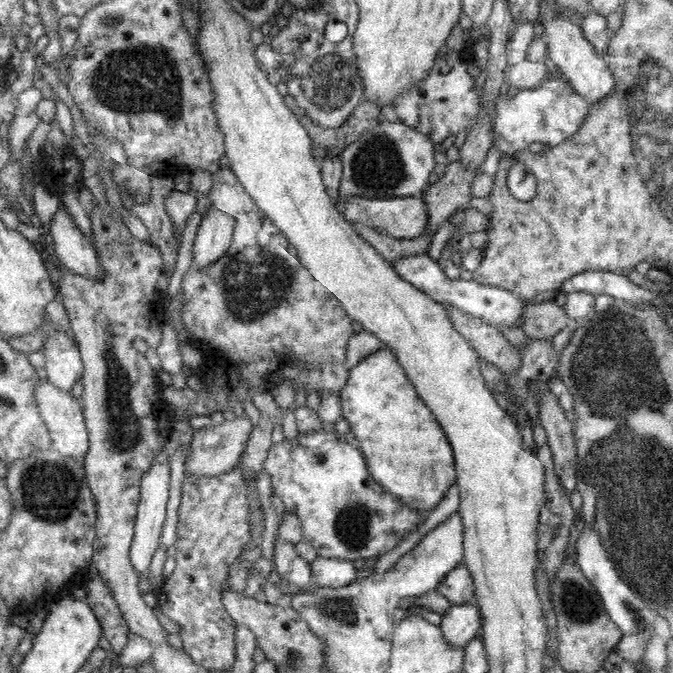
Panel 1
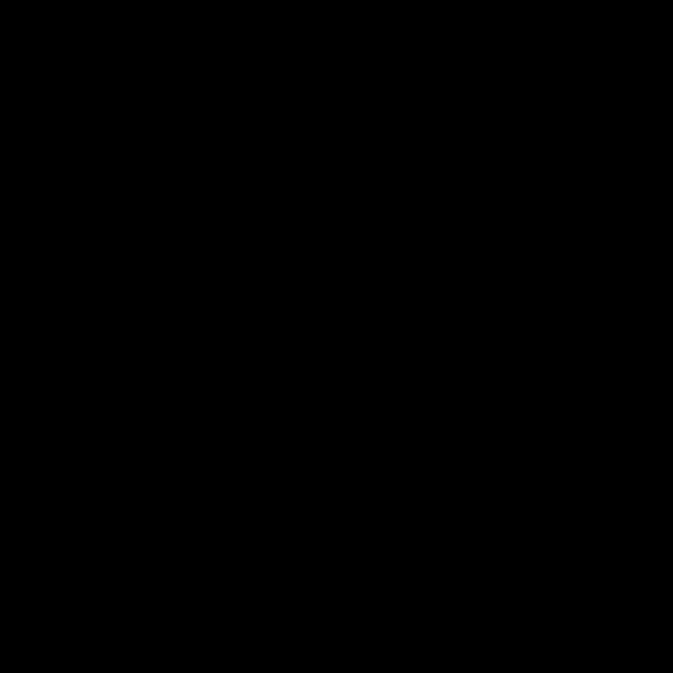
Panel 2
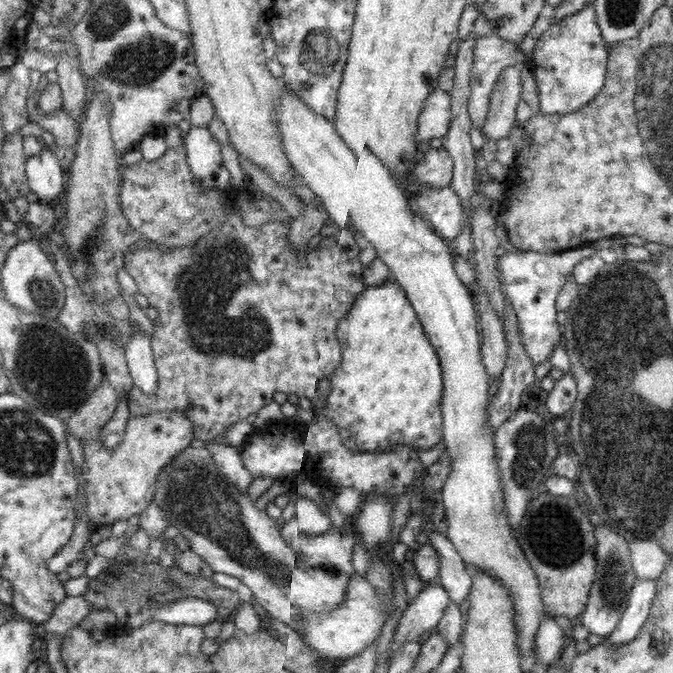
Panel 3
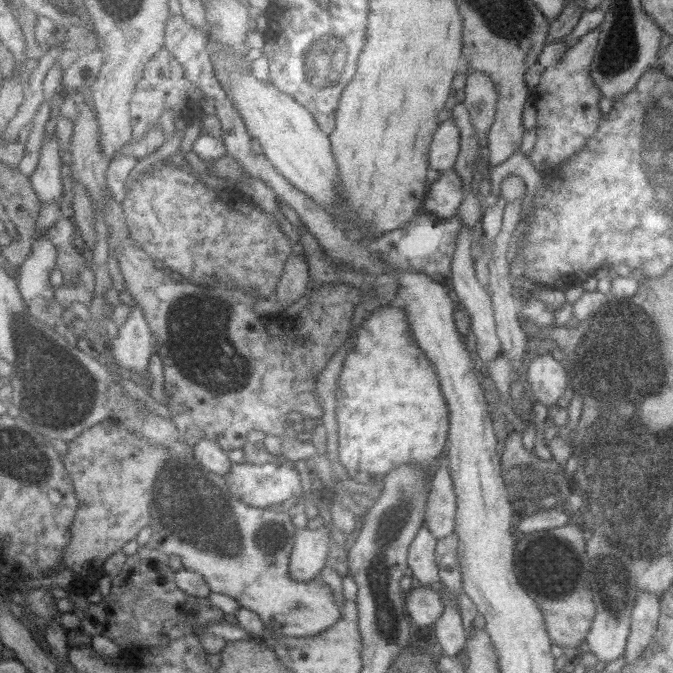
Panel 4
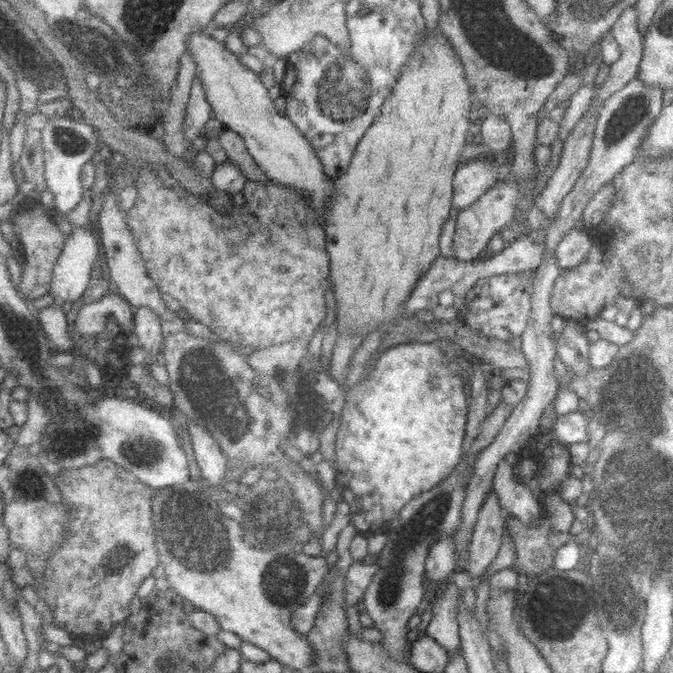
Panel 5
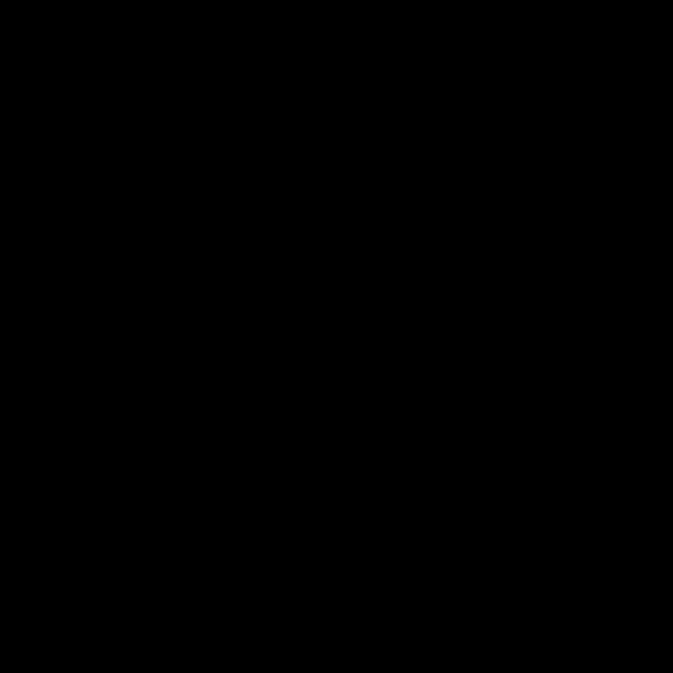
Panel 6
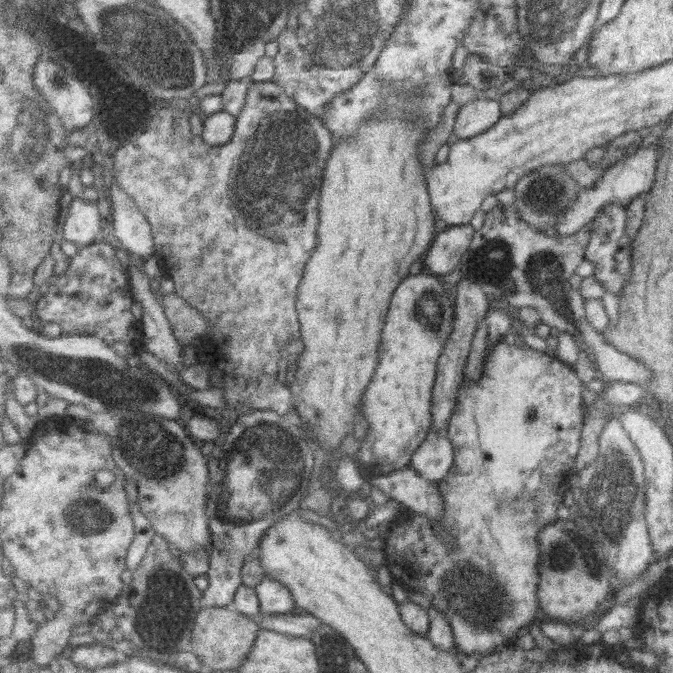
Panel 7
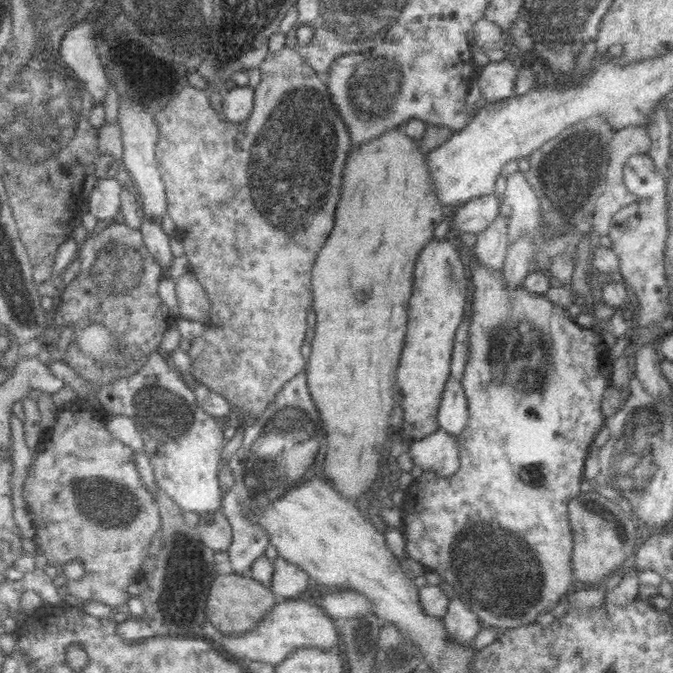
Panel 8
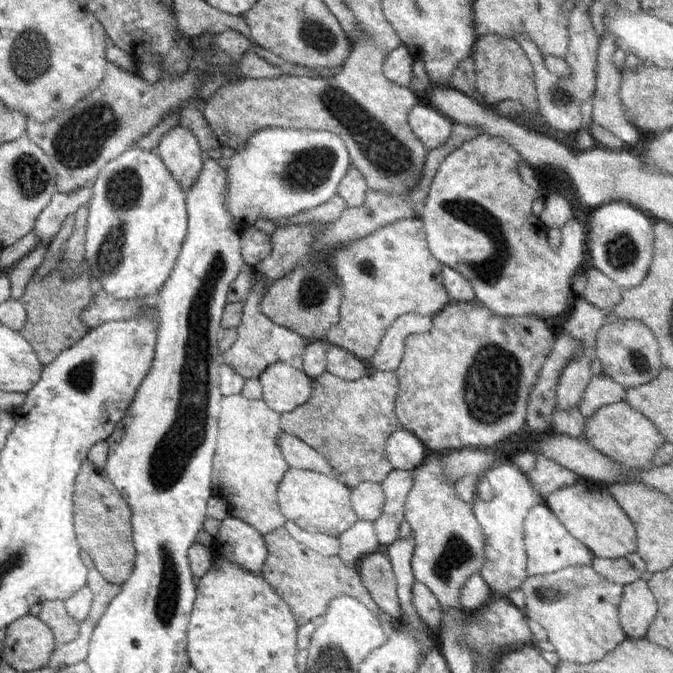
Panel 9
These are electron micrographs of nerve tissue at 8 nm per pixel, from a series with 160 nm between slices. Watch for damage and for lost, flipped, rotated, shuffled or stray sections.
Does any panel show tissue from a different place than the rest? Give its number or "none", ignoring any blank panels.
9

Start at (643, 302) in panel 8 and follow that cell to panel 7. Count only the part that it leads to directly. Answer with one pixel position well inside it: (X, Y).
(609, 249)

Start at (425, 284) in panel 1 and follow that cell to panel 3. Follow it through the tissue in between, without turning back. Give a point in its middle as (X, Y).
(534, 280)

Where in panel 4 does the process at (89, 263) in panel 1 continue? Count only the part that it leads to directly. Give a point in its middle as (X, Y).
(48, 179)

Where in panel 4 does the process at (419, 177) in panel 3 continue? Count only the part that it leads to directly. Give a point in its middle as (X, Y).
(447, 195)

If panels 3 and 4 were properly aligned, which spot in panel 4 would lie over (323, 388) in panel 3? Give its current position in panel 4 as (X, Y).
(324, 428)

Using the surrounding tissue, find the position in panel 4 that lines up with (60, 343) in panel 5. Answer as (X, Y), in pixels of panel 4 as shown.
(46, 303)

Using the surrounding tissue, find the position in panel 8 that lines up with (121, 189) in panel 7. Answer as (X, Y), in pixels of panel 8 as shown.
(137, 168)

